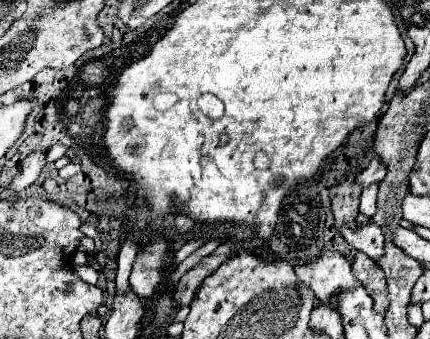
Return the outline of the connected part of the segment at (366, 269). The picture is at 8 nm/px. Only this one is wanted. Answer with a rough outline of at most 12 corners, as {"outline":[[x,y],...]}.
{"outline":[[357,252],[353,274],[385,314],[387,286],[377,262]]}

